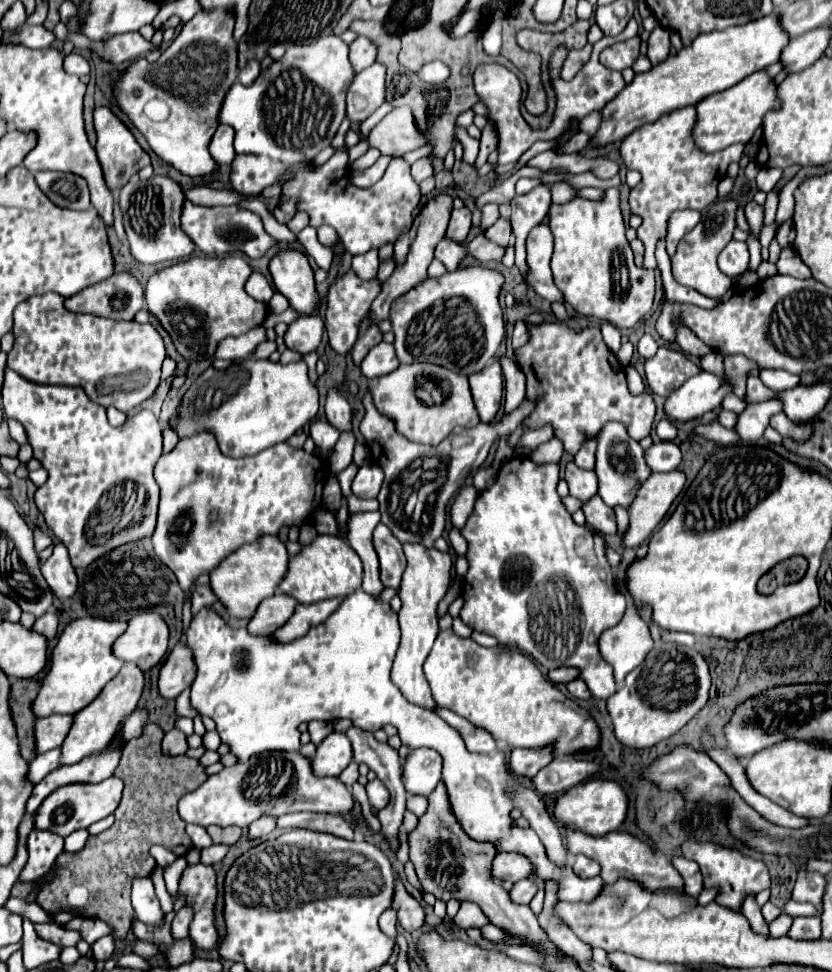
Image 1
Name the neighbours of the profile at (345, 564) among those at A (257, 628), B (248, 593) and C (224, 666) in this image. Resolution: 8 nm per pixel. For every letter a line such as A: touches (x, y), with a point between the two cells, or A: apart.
A: touches (290, 595)
B: touches (285, 575)
C: touches (352, 592)

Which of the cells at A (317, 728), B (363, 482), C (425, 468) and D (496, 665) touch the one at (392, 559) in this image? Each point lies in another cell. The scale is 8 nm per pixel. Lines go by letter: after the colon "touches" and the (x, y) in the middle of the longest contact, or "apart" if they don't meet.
A: apart
B: apart
C: touches (391, 532)
D: apart

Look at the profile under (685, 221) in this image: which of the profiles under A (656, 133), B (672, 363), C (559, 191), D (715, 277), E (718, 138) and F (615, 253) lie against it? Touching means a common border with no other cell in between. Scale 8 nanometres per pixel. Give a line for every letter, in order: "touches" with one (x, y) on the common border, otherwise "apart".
A: touches (676, 210)
B: apart
C: apart
D: touches (686, 234)
E: apart
F: apart

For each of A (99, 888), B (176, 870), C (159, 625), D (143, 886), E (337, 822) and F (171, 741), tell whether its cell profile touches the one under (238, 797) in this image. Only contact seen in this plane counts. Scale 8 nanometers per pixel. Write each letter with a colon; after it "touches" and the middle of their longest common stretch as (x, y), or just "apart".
A: touches (186, 794)
B: apart
C: apart
D: apart
E: touches (313, 812)
F: apart

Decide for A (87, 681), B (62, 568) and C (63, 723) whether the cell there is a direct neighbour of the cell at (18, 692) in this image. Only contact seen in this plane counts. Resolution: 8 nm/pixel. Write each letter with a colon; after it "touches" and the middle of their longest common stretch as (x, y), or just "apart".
A: touches (35, 699)
B: apart
C: touches (35, 736)

